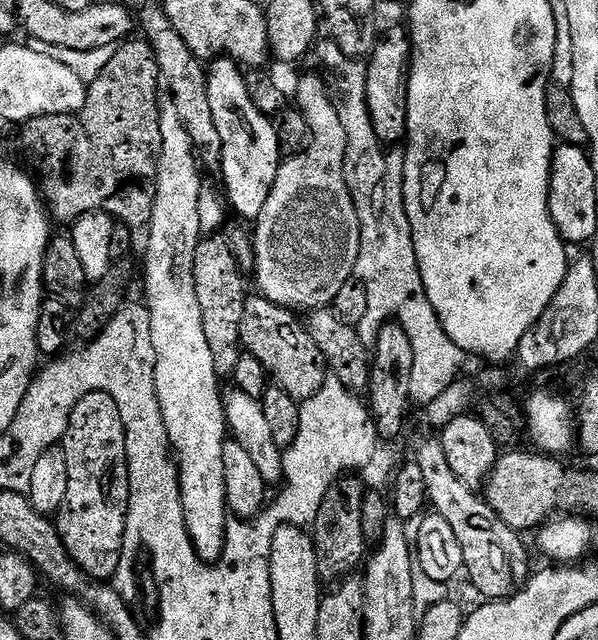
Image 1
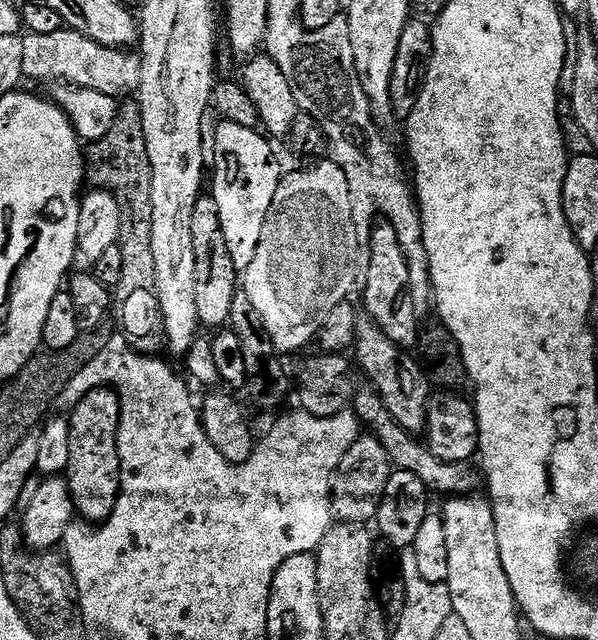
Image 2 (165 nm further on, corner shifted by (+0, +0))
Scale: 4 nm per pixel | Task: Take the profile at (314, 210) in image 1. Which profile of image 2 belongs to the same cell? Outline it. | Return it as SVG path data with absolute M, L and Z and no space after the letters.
M324 158L313 168L304 168L301 172L292 172L281 179L278 190L274 194L274 202L270 202L270 210L266 214L266 222L262 226L262 238L258 238L258 251L254 254L254 262L242 273L242 291L248 295L250 302L254 302L254 307L262 313L262 322L266 326L270 338L274 342L277 352L287 354L287 352L296 352L299 348L304 348L308 343L315 341L322 330L322 322L340 304L349 299L352 287L357 287L358 281L362 276L362 241L358 238L358 226L354 209L350 202L350 182L346 182L346 174L331 159Z

